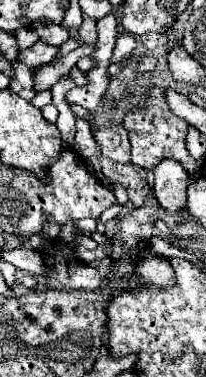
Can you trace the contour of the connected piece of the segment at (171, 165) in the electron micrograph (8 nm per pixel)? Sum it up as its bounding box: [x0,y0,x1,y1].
[154,157,190,211]

